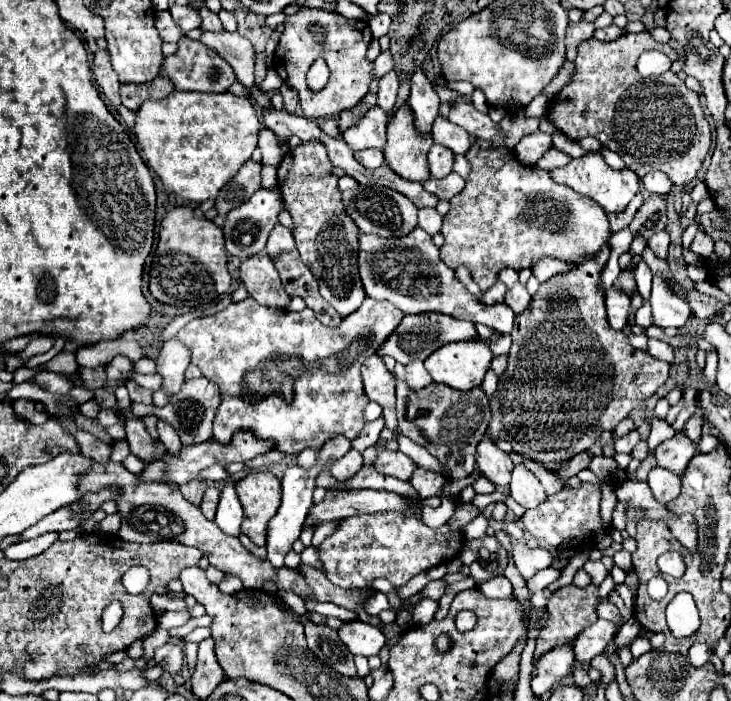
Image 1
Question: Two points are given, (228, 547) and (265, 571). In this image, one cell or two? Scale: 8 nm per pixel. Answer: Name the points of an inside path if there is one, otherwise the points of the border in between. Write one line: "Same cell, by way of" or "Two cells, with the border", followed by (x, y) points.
Same cell, by way of (239, 558), (256, 565)

